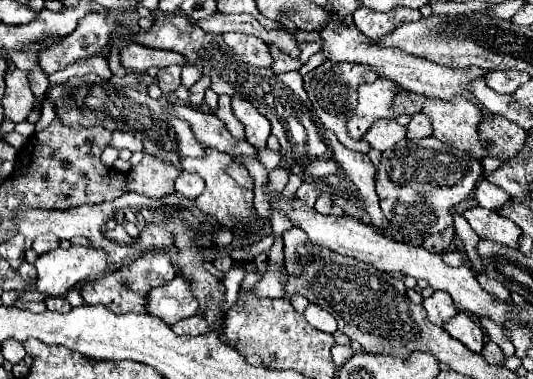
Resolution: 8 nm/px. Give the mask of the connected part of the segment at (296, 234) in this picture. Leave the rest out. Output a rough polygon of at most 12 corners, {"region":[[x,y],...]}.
{"region":[[297,226],[282,234],[285,267],[291,276],[299,278],[296,249],[306,244],[306,233]]}

